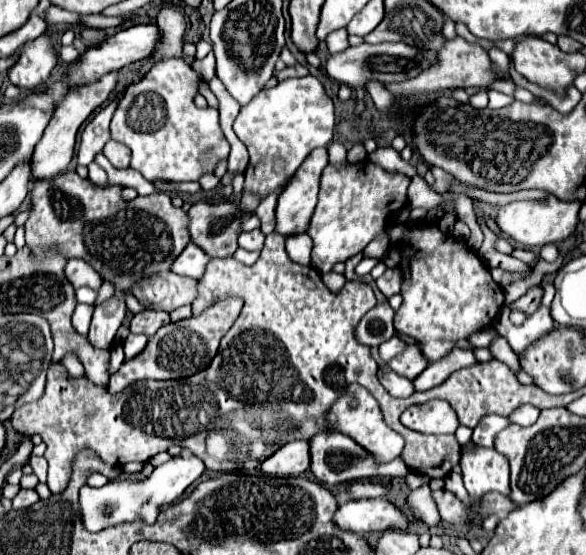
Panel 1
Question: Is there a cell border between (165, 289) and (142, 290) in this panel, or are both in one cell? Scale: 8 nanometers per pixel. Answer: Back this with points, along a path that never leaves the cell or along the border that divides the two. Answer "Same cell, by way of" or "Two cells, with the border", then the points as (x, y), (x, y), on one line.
Same cell, by way of (157, 299)

